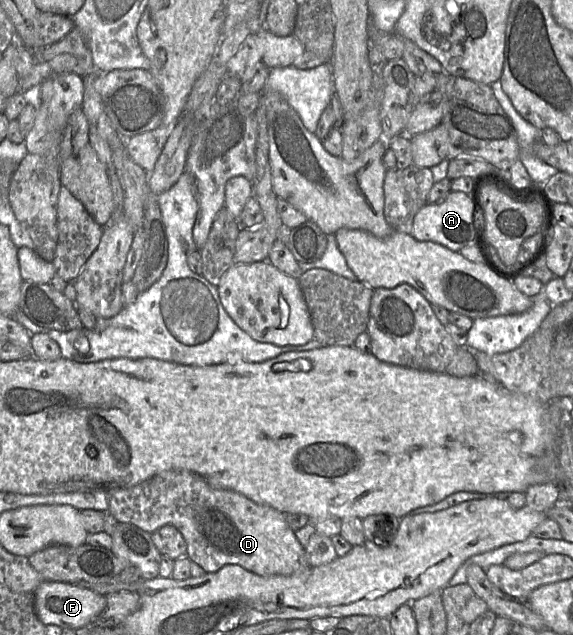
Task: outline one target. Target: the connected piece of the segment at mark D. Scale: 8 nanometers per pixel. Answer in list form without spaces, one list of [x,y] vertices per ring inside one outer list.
[[[186,470],[159,473],[128,488],[108,490],[109,510],[118,522],[131,523],[153,533],[164,525],[173,525],[183,535],[187,557],[200,565],[206,573],[216,572],[228,564],[236,564],[260,576],[298,573],[308,565],[304,547],[286,522],[284,513],[266,505],[255,503],[233,490],[211,487],[205,479]]]

